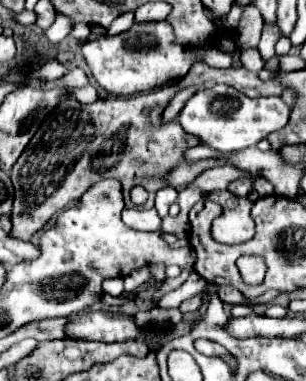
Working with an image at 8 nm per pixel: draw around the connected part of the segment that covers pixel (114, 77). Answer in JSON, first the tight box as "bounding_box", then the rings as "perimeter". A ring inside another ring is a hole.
{"bounding_box":[81,20,195,96],"perimeter":[[[165,20],[133,24],[129,32],[119,36],[93,36],[81,44],[81,50],[97,84],[113,96],[133,96],[165,86],[167,82],[185,76],[189,66],[195,62],[185,46],[173,42],[173,30]]]}

